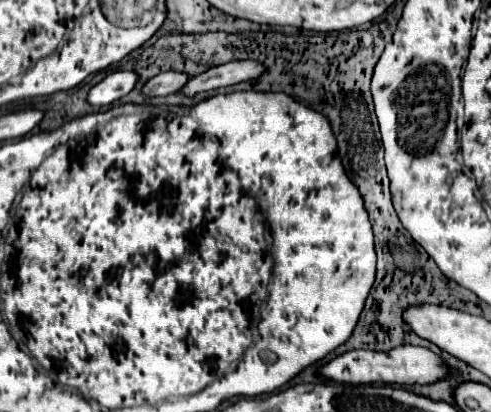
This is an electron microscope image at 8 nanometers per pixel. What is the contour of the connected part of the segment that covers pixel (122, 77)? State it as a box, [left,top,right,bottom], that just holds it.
[87,71,137,107]

